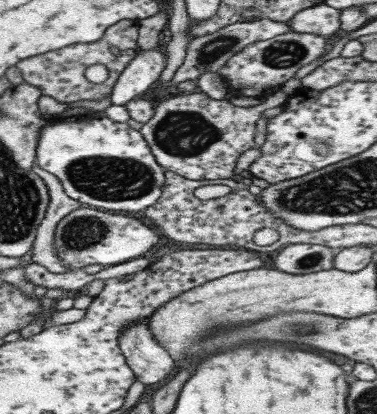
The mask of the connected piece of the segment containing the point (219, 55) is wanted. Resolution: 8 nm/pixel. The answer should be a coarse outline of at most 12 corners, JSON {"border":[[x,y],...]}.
{"border":[[267,17],[189,39],[170,82],[218,73],[245,46],[292,31]]}

